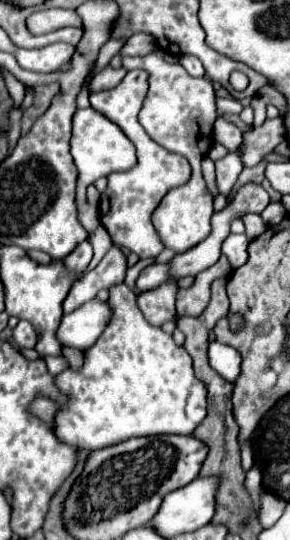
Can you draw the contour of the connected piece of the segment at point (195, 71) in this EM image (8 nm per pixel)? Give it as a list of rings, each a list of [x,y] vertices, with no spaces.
[[[181,55],[181,57],[179,57],[179,63],[181,63],[181,65],[185,67],[185,71],[187,71],[189,75],[193,75],[193,77],[203,77],[203,75],[205,75],[203,65],[201,65],[201,61],[199,61],[197,57]]]

